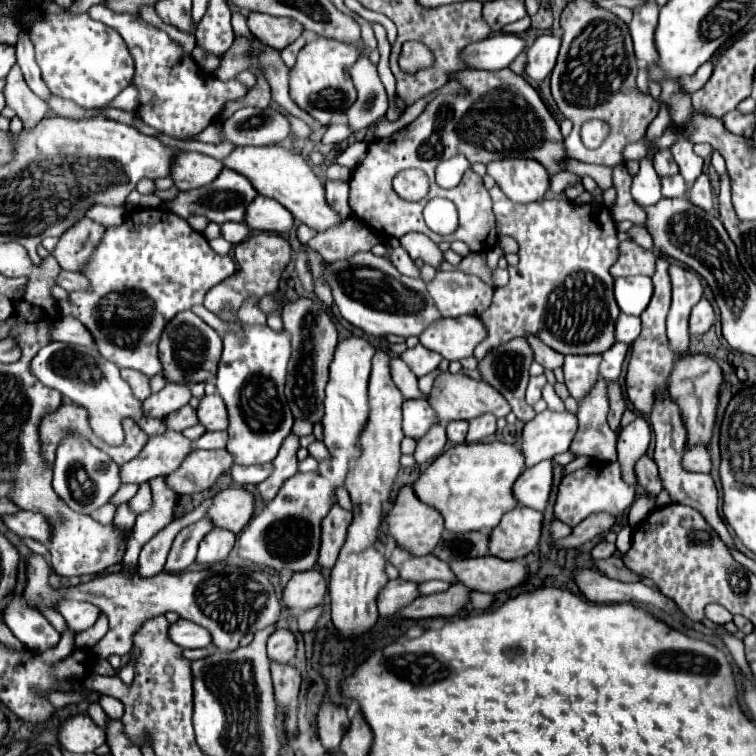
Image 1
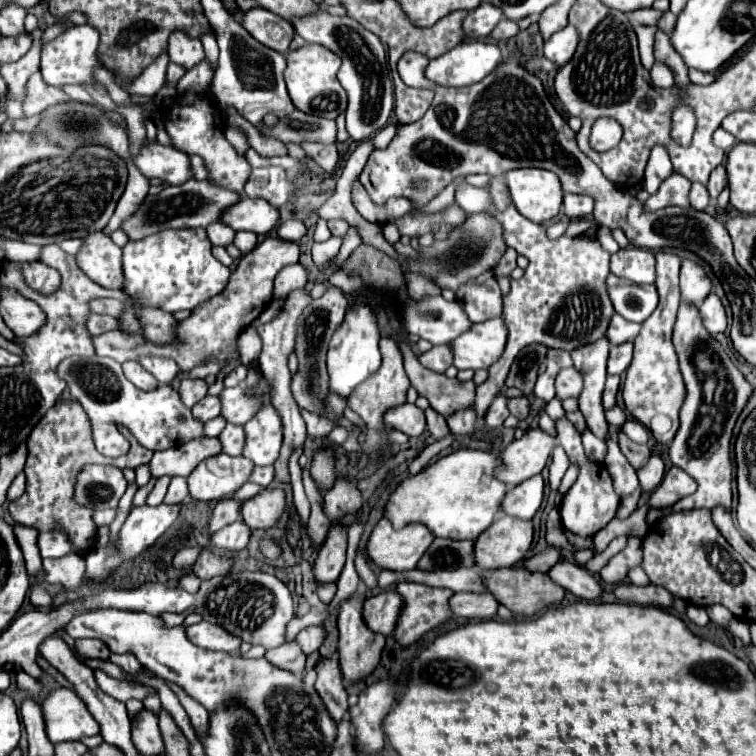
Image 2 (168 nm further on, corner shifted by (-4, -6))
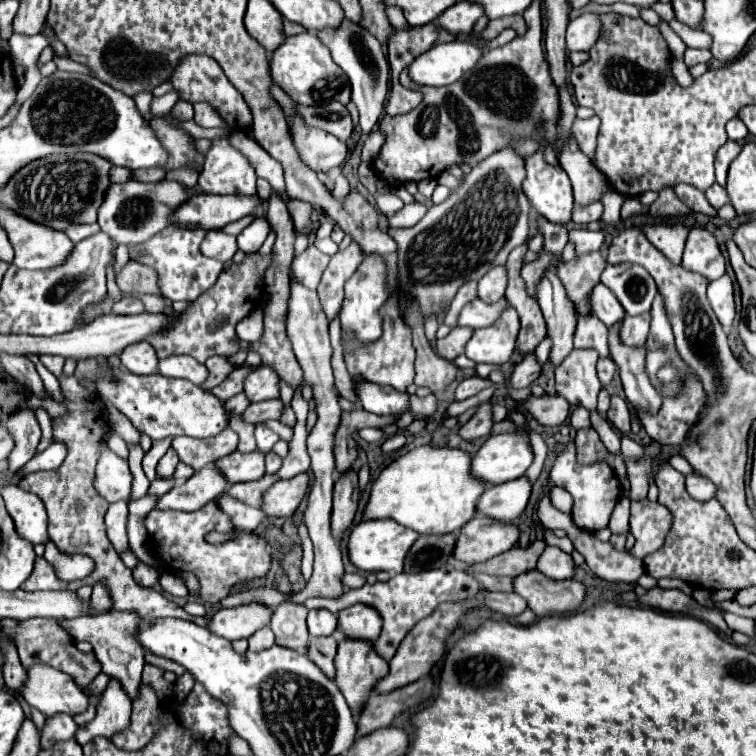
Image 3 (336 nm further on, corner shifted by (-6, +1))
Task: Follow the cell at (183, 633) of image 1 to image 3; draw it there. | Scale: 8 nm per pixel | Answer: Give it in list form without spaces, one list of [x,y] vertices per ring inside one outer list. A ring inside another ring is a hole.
[[[246,604],[236,608],[224,608],[210,616],[210,632],[224,636],[228,640],[240,640],[250,638],[256,630],[264,628],[274,610],[264,604]]]

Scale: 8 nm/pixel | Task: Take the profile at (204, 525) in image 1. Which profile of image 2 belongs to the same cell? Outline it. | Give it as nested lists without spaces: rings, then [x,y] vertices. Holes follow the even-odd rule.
[[[222,499],[222,501],[218,501],[218,505],[214,507],[214,511],[208,519],[208,533],[212,535],[214,531],[218,531],[238,519],[240,519],[240,503],[230,501],[230,499]]]

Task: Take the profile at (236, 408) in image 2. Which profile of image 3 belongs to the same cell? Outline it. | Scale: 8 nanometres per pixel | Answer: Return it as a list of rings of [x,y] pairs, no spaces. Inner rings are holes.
[[[258,366],[244,384],[244,392],[248,394],[250,402],[262,402],[268,398],[280,396],[280,376],[270,366]]]

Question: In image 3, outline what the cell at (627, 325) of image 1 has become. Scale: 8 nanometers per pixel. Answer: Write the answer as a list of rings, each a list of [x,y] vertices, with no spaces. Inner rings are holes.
[[[602,282],[594,286],[588,302],[590,302],[592,314],[596,314],[606,326],[612,326],[624,318],[624,308],[620,306],[618,298]]]

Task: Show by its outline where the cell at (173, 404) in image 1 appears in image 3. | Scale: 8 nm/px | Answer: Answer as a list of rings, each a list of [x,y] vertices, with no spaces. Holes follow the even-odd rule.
[[[208,358],[206,368],[210,370],[208,380],[202,384],[204,390],[212,390],[214,386],[218,386],[220,382],[224,382],[224,378],[228,378],[228,374],[234,370],[234,364],[230,364],[228,358]]]

